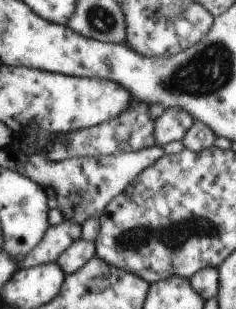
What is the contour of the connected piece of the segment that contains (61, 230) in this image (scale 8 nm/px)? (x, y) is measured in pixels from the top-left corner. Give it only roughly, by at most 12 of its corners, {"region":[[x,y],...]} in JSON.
{"region":[[77,223],[49,226],[19,267],[55,263],[82,238]]}

